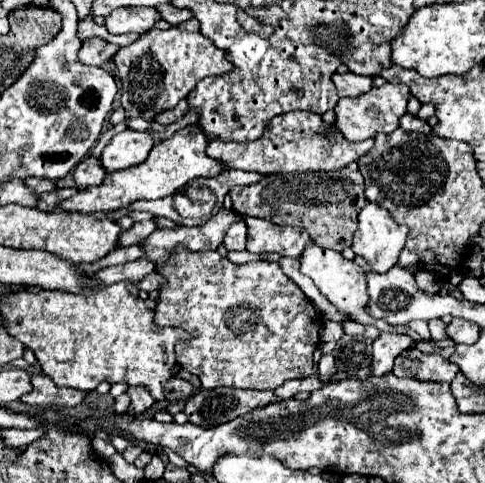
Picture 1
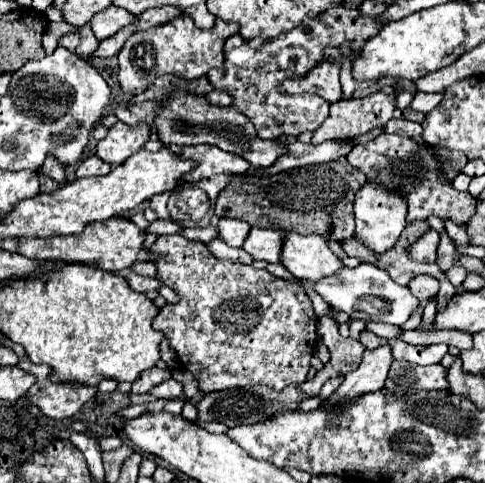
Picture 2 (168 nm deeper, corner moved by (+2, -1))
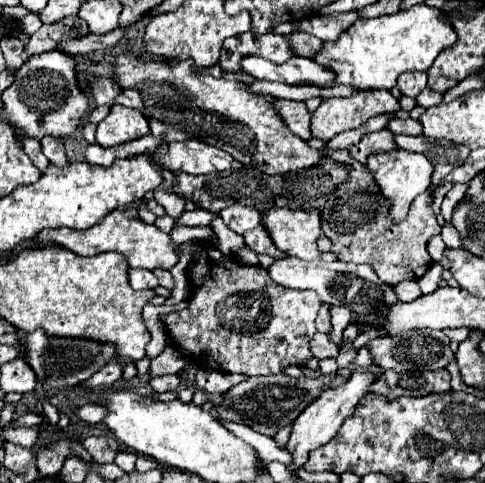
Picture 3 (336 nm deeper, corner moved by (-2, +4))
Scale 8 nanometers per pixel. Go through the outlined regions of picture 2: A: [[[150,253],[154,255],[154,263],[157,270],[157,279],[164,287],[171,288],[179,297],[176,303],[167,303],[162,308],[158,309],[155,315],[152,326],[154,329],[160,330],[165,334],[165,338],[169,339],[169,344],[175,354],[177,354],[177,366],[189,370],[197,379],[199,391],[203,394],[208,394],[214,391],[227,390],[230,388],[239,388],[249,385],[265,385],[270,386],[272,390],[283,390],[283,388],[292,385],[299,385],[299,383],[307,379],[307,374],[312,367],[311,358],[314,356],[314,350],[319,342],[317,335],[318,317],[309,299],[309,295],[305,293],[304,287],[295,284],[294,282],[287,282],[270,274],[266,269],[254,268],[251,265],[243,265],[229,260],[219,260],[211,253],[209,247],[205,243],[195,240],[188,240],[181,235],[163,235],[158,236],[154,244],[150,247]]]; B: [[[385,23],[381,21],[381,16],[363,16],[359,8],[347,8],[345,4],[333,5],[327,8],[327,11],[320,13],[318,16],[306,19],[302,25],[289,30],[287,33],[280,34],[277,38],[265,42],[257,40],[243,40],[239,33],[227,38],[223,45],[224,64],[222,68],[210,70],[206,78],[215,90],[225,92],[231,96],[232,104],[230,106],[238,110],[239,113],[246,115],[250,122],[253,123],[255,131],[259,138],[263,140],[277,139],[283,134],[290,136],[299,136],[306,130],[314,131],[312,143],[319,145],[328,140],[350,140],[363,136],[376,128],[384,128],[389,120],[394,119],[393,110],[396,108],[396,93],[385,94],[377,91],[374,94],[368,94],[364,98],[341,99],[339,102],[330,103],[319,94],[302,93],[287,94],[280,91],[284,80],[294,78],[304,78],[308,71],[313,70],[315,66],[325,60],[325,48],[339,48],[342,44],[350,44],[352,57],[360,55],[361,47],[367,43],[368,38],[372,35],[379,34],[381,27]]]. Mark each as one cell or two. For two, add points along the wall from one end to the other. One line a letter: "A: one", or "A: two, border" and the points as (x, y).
A: one
B: two, border (331, 103), (326, 117), (313, 130)

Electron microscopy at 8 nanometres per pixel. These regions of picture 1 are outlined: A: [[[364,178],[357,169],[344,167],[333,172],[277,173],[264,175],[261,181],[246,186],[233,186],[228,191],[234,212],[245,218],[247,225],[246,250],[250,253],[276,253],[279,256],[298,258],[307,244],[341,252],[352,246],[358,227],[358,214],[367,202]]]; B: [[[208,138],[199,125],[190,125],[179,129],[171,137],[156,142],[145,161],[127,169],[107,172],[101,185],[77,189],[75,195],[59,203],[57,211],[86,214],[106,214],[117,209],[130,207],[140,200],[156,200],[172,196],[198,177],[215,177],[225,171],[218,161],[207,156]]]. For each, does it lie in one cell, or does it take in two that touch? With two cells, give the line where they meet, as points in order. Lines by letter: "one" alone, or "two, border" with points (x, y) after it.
A: two, border (245, 218), (256, 216), (279, 226), (297, 226), (308, 235), (312, 243)
B: one

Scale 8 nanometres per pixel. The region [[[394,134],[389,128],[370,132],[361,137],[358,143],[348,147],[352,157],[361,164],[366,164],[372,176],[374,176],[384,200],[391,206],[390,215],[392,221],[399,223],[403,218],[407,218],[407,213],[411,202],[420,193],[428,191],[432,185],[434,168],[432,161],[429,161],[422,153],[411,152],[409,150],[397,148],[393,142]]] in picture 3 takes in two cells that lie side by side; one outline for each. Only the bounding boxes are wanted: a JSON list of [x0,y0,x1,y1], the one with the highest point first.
[[348,128,397,164],[366,148,434,223]]

